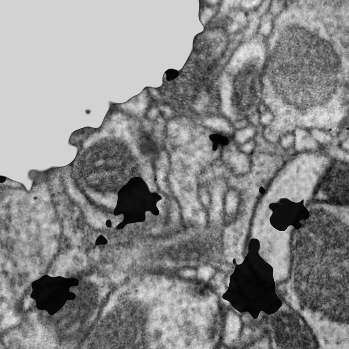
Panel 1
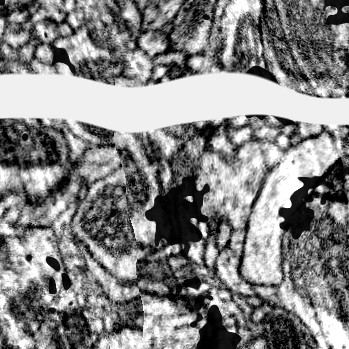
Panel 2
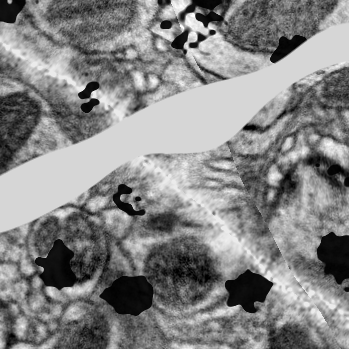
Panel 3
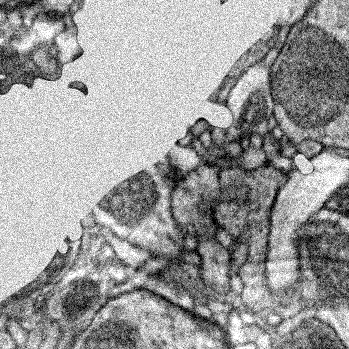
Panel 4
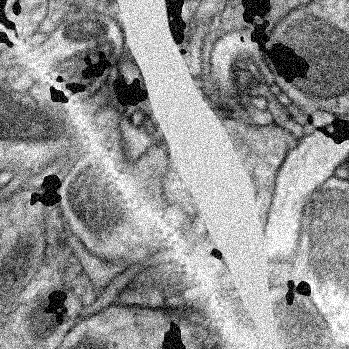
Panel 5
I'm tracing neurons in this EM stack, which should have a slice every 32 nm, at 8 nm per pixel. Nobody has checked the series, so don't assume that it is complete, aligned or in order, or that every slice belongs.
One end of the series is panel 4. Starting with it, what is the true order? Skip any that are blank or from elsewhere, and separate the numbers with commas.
4, 5, 2, 3, 1

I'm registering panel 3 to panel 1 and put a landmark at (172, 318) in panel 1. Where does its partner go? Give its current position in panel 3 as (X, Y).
(311, 230)

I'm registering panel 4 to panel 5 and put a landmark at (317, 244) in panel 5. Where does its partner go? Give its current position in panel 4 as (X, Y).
(321, 275)

